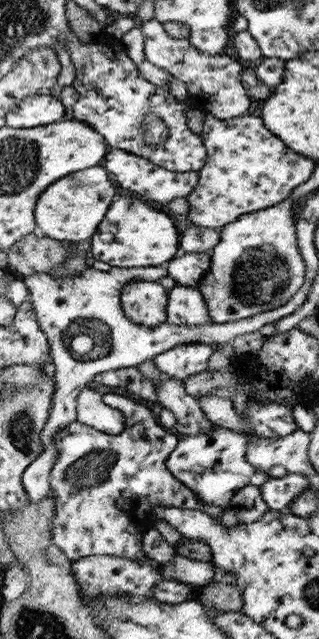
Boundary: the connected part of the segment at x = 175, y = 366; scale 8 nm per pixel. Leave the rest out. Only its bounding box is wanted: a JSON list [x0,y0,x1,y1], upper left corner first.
[154,341,217,383]

